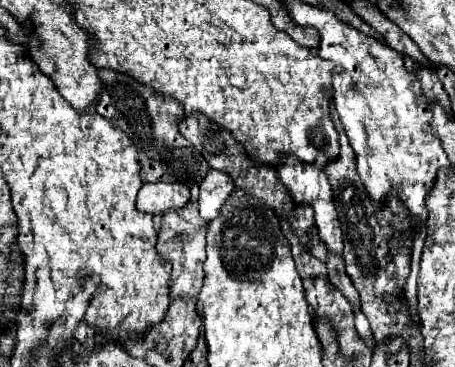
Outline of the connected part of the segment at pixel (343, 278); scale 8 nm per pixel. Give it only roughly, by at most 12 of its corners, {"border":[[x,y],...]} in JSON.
{"border":[[336,253],[326,255],[328,279],[352,303],[360,305],[352,287],[344,259]]}

